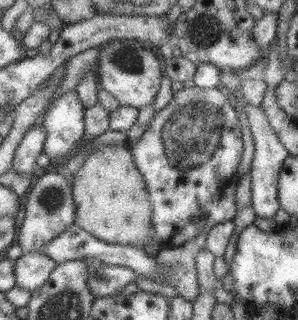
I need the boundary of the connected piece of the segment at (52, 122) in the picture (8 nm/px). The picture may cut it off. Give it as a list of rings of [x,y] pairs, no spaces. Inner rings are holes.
[[[74,90],[61,95],[56,102],[50,104],[42,119],[42,128],[45,135],[42,153],[45,153],[50,161],[61,163],[65,160],[72,148],[74,148],[74,145],[78,143],[78,139],[84,135],[84,110],[84,106],[80,104],[80,100]]]

